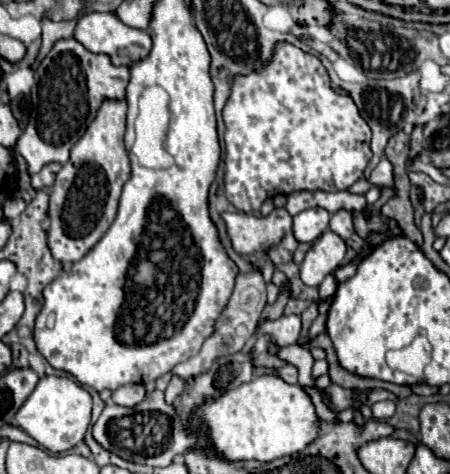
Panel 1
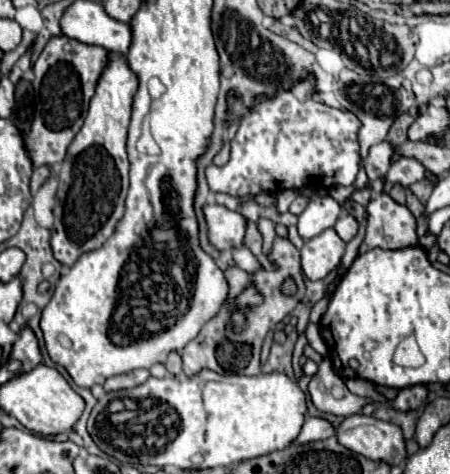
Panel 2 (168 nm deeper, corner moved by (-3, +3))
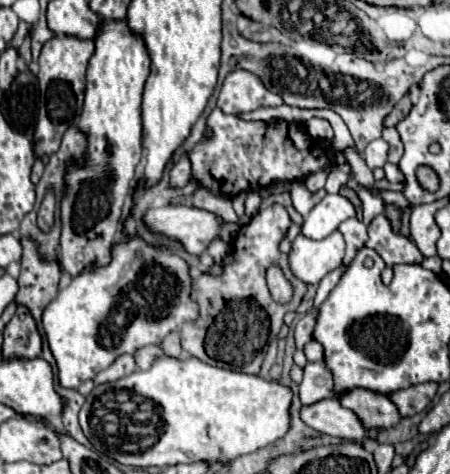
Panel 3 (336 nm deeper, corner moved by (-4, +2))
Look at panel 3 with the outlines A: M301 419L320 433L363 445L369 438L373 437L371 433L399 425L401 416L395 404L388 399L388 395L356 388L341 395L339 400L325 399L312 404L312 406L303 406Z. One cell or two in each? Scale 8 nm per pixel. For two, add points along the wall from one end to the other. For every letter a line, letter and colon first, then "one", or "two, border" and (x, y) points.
A: two, border (339, 400), (344, 407), (351, 409), (356, 414), (370, 433)

